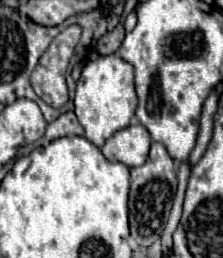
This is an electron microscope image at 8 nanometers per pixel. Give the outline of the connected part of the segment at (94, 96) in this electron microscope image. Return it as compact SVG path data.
M112 53L86 63L76 83L74 113L84 127L88 141L92 141L96 147L102 147L108 137L130 125L136 105L138 95L134 91L134 67L128 61L124 61L118 53Z

